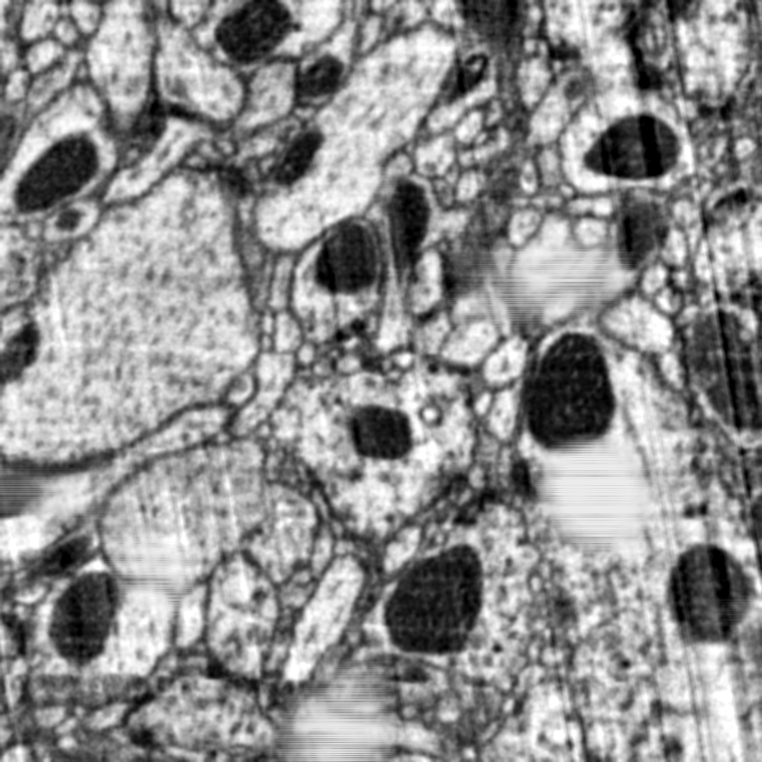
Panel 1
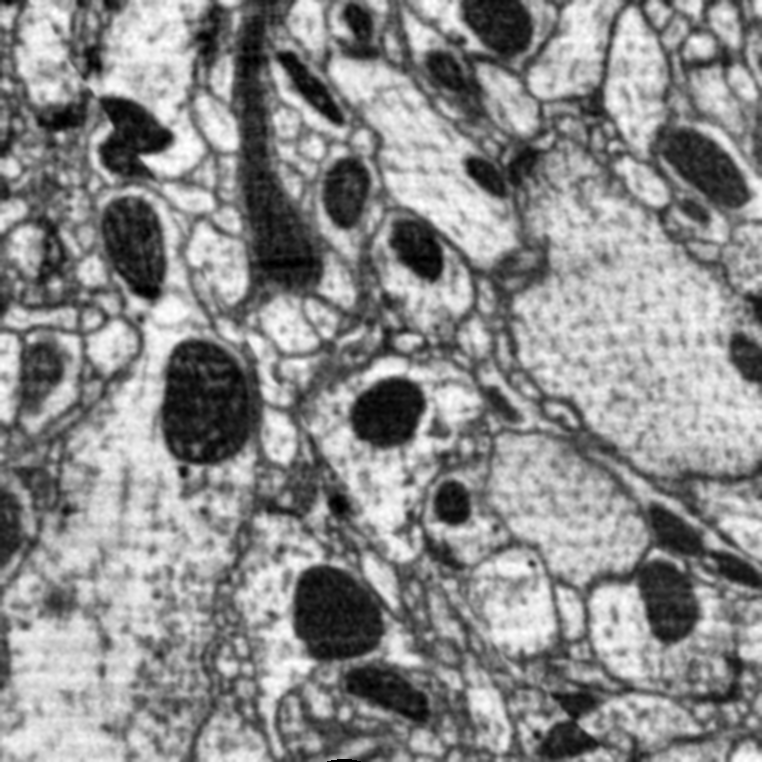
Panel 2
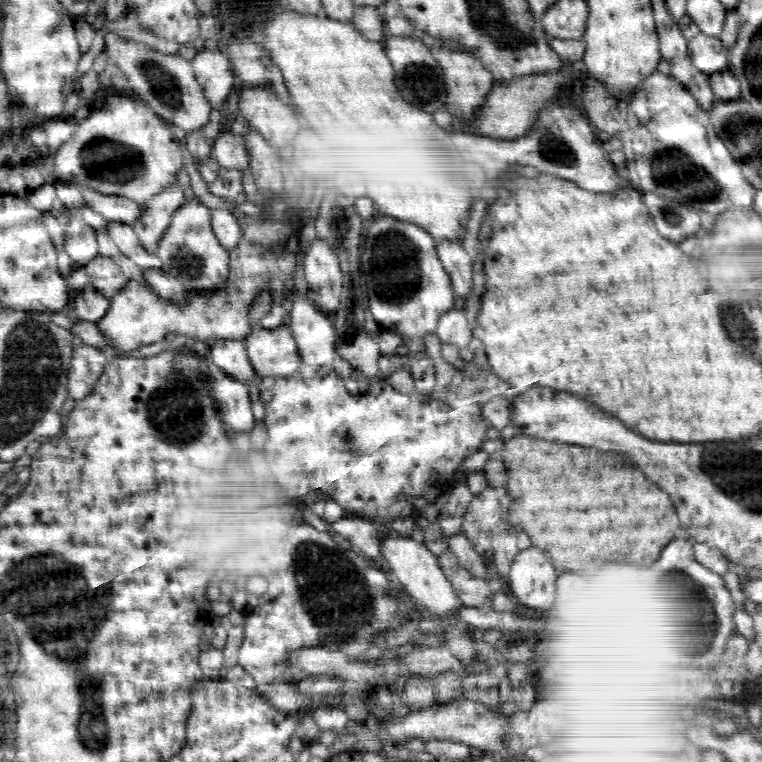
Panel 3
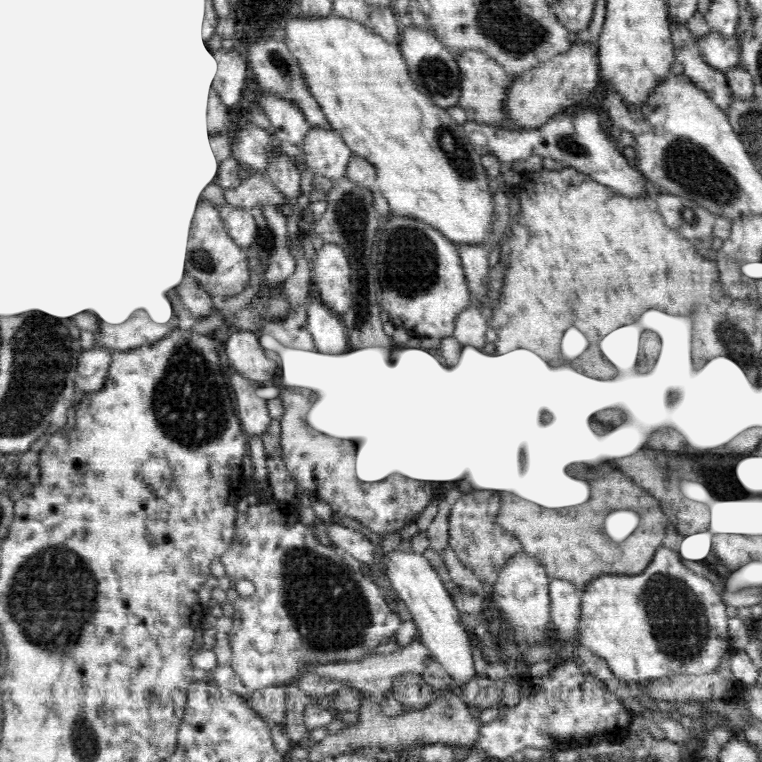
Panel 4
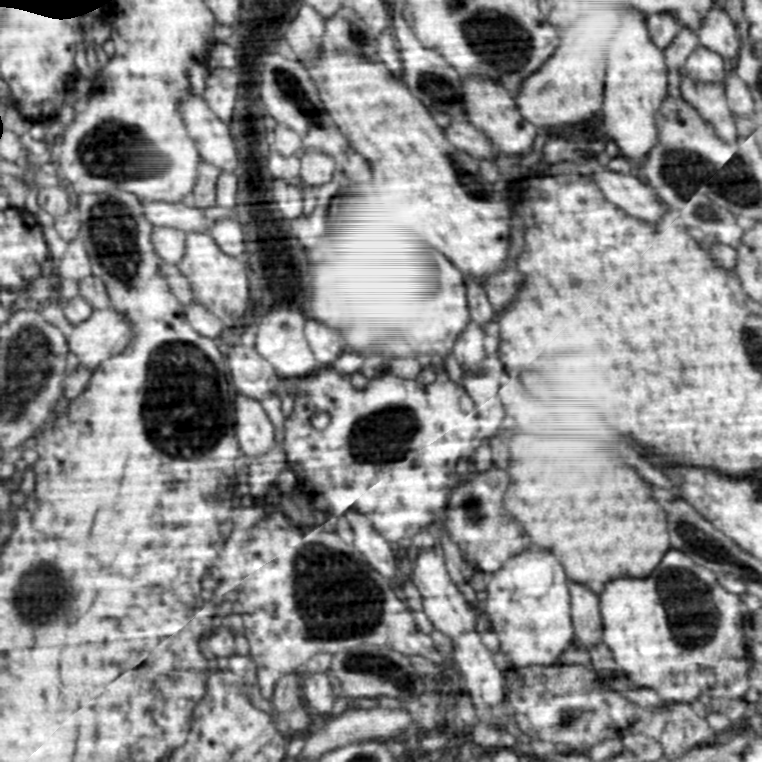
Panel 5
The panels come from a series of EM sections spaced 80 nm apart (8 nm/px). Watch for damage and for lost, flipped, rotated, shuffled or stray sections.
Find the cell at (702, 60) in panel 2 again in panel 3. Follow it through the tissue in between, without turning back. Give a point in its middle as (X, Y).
(707, 54)

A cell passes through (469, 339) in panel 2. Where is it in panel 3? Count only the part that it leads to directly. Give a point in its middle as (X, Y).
(454, 328)

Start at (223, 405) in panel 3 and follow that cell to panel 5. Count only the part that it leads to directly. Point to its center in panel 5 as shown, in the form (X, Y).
(255, 433)

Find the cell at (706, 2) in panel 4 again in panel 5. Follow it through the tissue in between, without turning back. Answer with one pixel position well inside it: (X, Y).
(718, 33)

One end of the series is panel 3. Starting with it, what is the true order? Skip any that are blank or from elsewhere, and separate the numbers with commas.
3, 4, 1, 5, 2

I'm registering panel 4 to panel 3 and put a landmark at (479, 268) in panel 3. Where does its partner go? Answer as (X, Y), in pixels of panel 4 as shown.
(490, 263)

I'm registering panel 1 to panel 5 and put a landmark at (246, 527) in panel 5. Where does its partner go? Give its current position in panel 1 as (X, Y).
(506, 519)

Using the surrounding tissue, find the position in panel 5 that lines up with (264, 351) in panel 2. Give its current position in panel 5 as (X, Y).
(265, 373)

